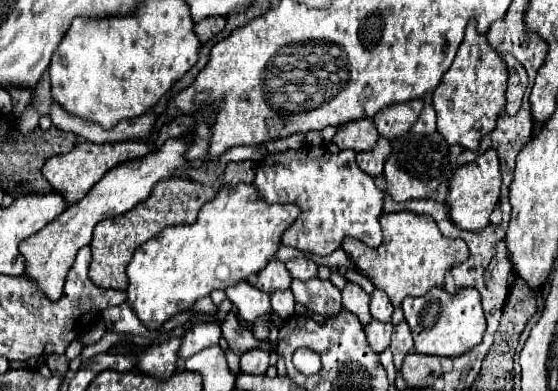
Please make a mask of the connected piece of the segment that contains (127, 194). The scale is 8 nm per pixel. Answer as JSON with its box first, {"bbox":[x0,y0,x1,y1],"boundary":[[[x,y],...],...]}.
{"bbox":[22,138,190,300],"boundary":[[[172,138],[162,148],[146,154],[144,158],[124,162],[124,164],[112,168],[110,172],[106,172],[100,178],[100,182],[96,182],[94,190],[90,190],[80,202],[68,206],[66,212],[62,212],[62,216],[58,220],[50,222],[46,228],[42,228],[42,232],[36,232],[30,240],[26,240],[26,244],[22,244],[22,256],[26,256],[24,276],[34,280],[36,288],[44,296],[48,296],[48,300],[58,300],[62,296],[64,278],[76,258],[76,252],[82,246],[90,244],[92,230],[96,228],[96,224],[106,218],[120,216],[120,214],[132,210],[138,202],[146,200],[146,196],[150,196],[156,182],[160,182],[162,178],[168,178],[174,170],[190,168],[190,162],[184,160],[186,148],[188,148],[186,140]]]}

